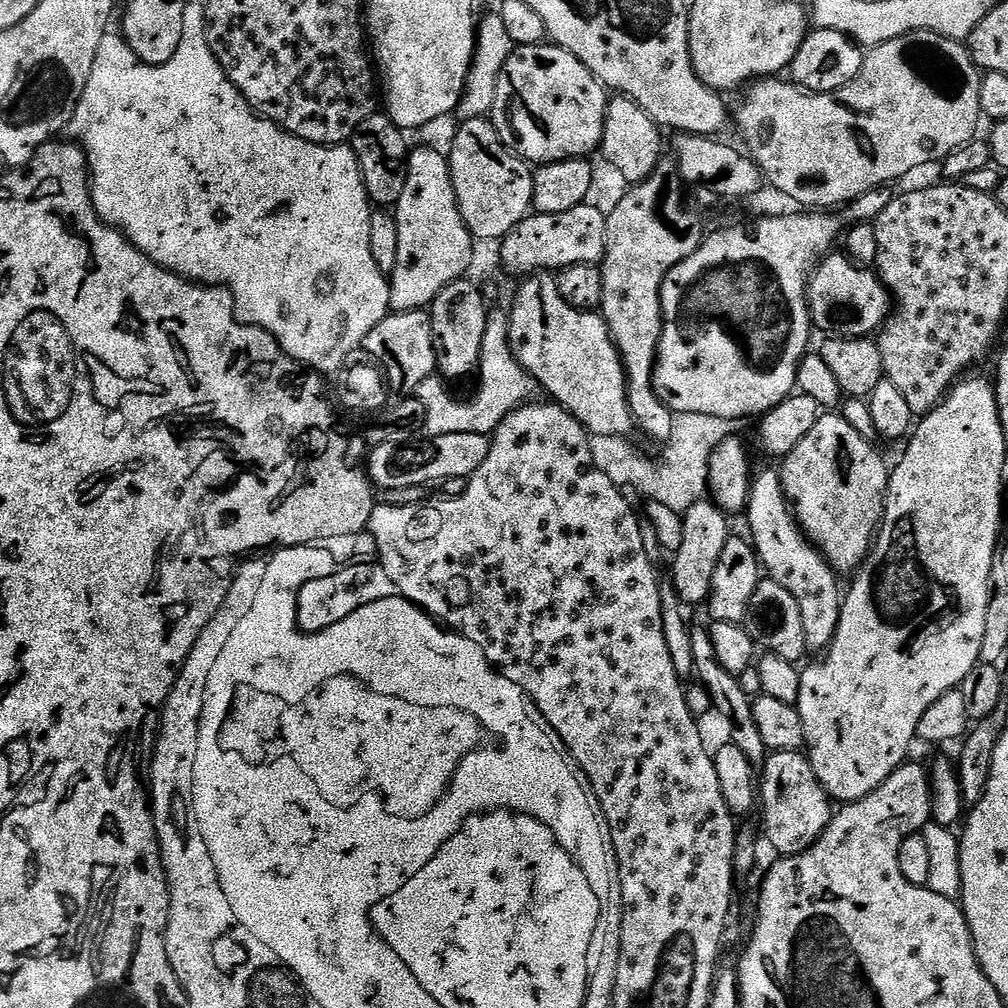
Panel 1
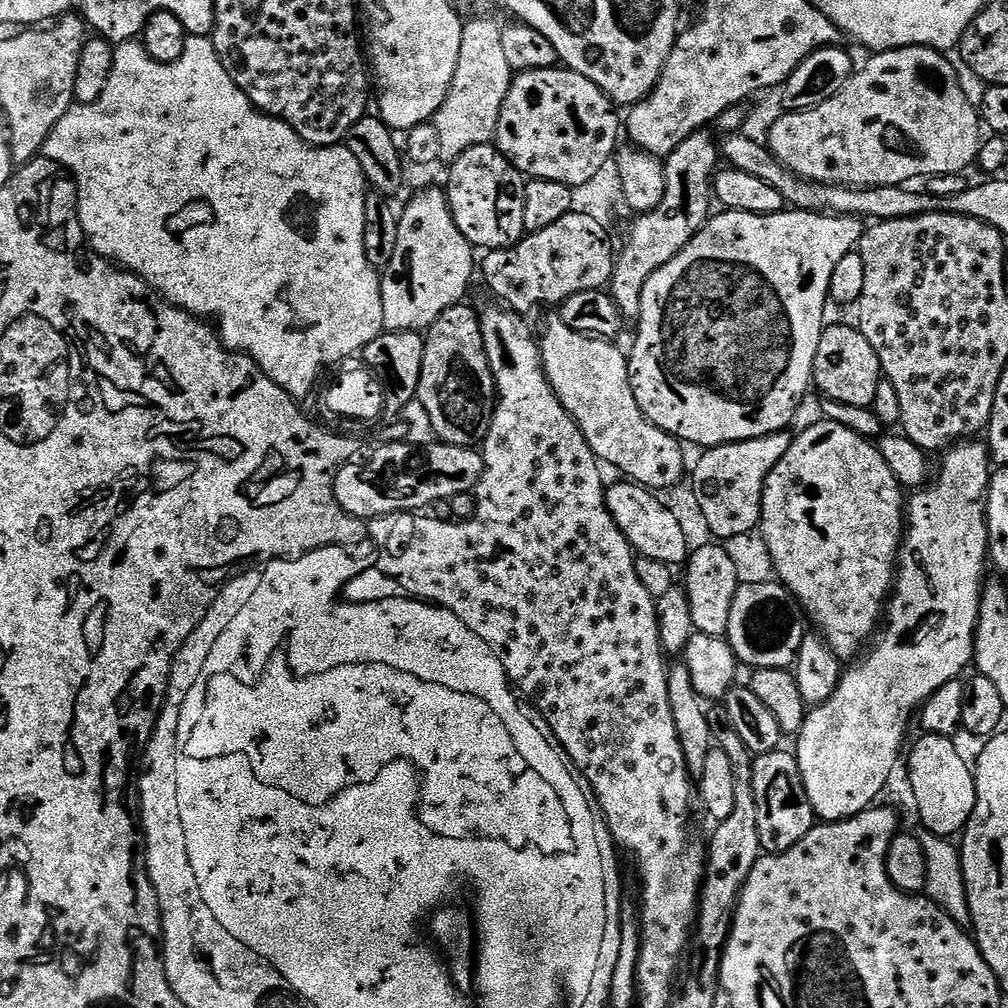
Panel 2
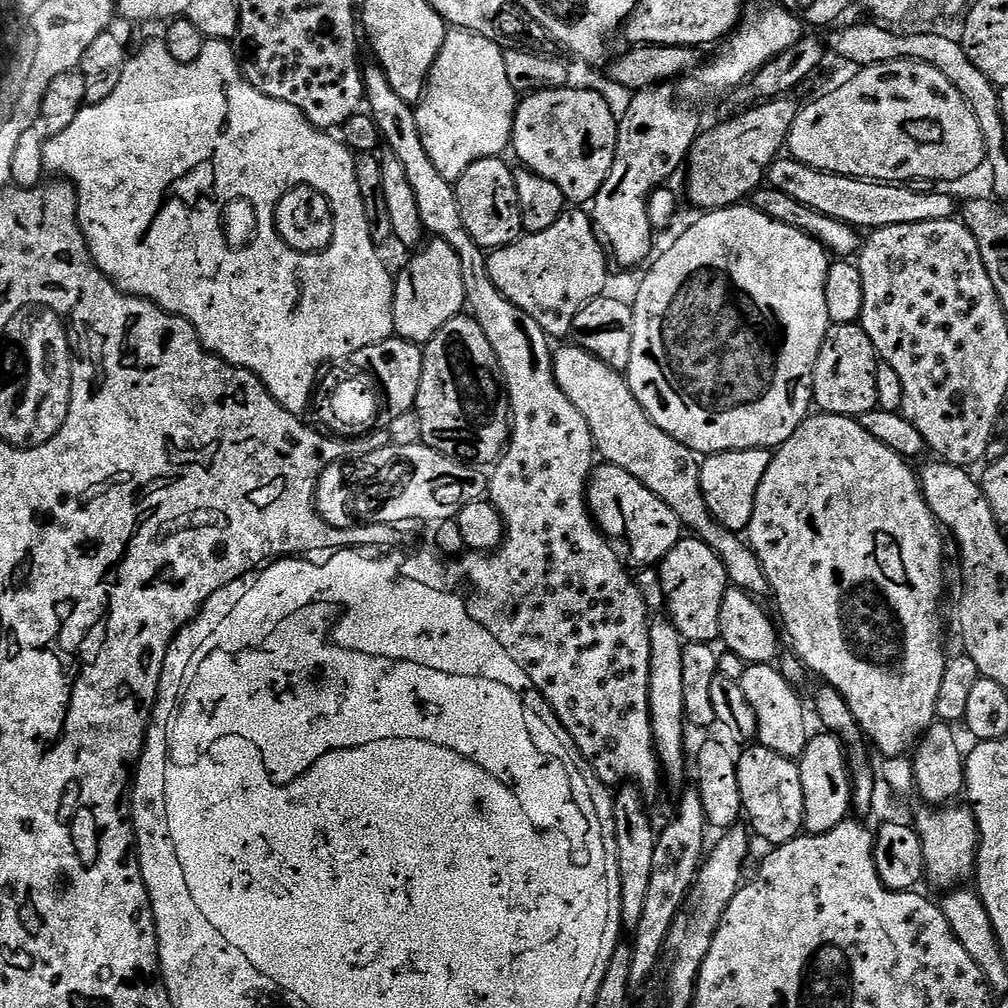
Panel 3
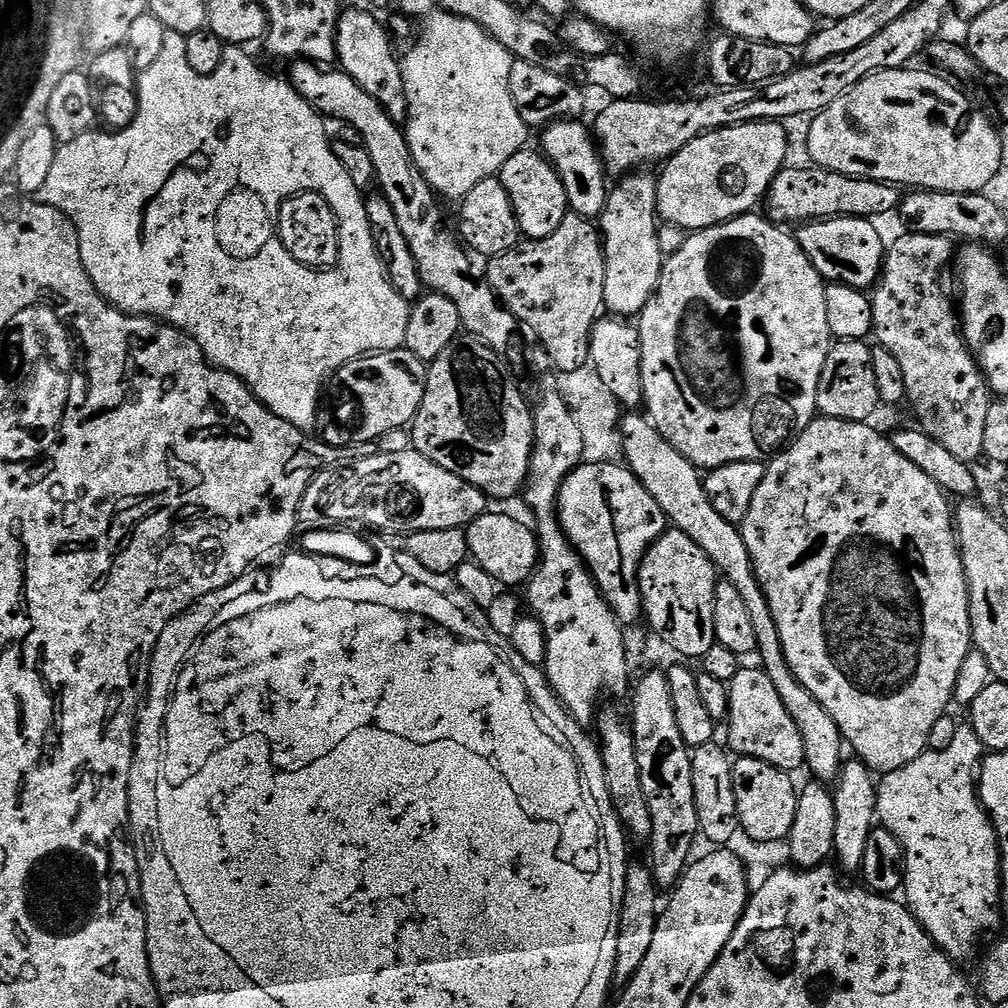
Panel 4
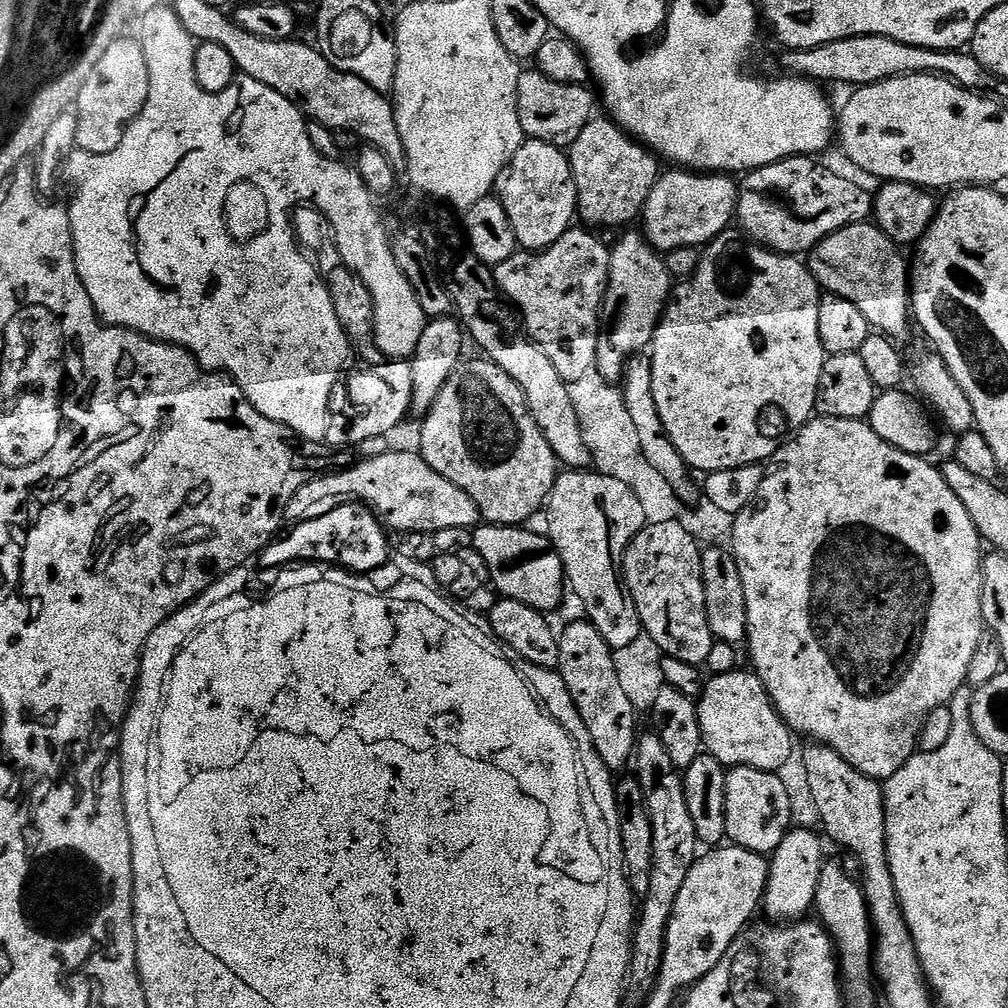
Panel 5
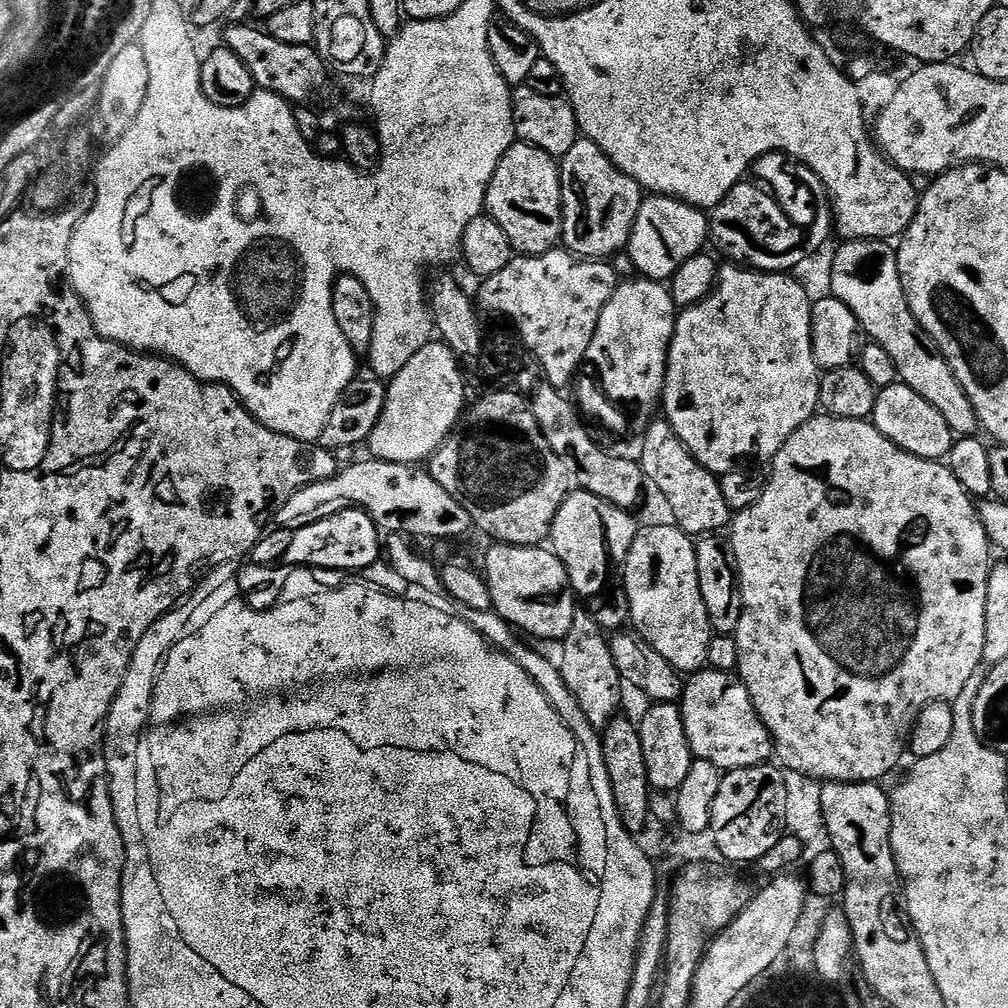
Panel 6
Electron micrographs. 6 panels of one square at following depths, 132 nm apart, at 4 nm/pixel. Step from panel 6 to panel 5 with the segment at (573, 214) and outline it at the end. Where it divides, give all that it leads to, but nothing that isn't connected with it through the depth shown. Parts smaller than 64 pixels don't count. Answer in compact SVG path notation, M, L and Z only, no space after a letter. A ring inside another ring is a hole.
M610 118L603 119L591 120L567 149L576 187L576 210L579 219L592 230L620 228L635 216L637 219L644 211L650 190L662 174L661 161L653 153Z

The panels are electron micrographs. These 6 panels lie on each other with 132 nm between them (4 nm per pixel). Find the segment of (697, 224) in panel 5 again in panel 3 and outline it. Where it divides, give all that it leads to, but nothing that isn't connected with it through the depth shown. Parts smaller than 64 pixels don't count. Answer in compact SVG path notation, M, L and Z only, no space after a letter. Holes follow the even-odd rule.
M777 98L766 104L757 104L746 112L735 113L725 124L717 128L701 131L696 137L692 151L688 153L686 173L688 172L688 196L696 210L715 210L731 208L733 204L747 201L765 183L766 173L773 162L781 155L788 142L788 131L794 126L798 104L792 98Z

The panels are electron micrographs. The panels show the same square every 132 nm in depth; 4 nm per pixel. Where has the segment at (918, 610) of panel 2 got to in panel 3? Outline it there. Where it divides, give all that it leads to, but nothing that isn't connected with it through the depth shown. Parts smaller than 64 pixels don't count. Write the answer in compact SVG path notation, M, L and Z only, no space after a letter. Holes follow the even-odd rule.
M831 734L813 735L809 739L803 756L798 763L802 774L802 794L804 795L804 832L807 835L826 834L826 830L834 830L843 820L849 819L852 808L852 778L848 775L848 758L846 749L837 737Z

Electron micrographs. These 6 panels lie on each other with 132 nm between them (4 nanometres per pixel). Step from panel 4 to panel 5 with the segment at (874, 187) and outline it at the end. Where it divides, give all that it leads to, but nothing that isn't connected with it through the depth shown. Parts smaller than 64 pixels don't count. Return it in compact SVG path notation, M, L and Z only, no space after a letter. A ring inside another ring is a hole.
M791 156L770 166L756 168L739 181L735 219L738 224L740 220L739 227L755 243L770 249L771 252L778 252L781 256L800 258L811 253L812 249L818 246L818 242L822 242L830 234L851 224L863 224L873 215L874 196L871 191L868 193L862 185L855 184L850 177L843 176L842 173L835 172L834 169L827 168L818 161L819 159L811 156Z

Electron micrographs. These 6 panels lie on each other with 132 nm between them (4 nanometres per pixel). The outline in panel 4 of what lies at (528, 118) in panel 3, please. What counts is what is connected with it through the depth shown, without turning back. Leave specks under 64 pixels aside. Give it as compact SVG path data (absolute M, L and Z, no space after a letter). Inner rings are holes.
M561 120L549 125L543 131L542 152L555 166L556 172L566 186L569 209L578 216L591 220L599 219L608 204L608 179L603 160L600 157L599 147L593 133L580 124L578 120Z

